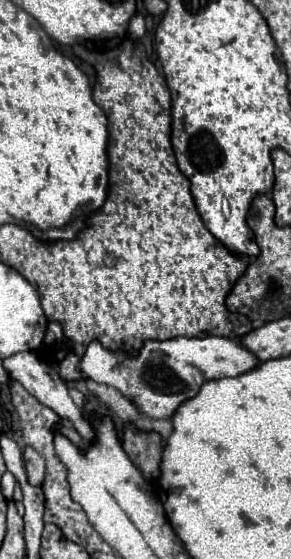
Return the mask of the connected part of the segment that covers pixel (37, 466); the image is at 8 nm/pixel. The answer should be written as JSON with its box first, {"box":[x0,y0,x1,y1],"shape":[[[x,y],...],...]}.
{"box":[23,447,45,487],"shape":[[[27,447],[23,451],[23,461],[25,461],[25,471],[27,471],[29,483],[39,487],[43,483],[43,475],[45,475],[45,461],[43,461],[43,457],[33,447]]]}

